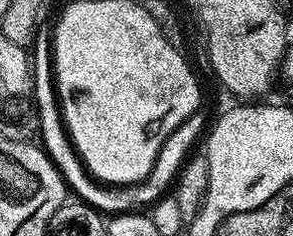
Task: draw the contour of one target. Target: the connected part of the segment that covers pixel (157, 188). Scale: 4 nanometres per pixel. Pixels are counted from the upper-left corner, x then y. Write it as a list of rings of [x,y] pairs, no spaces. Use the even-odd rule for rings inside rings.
[[[40,31],[33,46],[33,101],[37,106],[37,121],[39,117],[39,129],[43,132],[42,148],[45,150],[51,162],[62,173],[64,181],[72,190],[75,189],[80,198],[88,205],[102,211],[107,215],[118,215],[134,210],[136,207],[150,206],[159,200],[172,188],[177,174],[183,168],[185,158],[188,156],[187,148],[191,145],[191,137],[186,133],[186,128],[181,127],[170,139],[165,142],[159,152],[159,158],[151,168],[146,181],[122,187],[108,187],[92,178],[85,168],[80,156],[75,151],[74,144],[64,126],[61,116],[61,106],[57,100],[57,90],[53,80],[53,37],[50,32]]]

